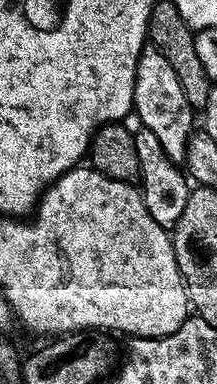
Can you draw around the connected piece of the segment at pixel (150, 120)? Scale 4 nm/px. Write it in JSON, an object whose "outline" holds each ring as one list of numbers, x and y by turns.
{"outline":[[145,45,138,57,132,106,134,114,136,117,138,115,141,121,139,123,151,131,164,145,185,144,195,129,195,124,193,124,195,109,186,100,173,65,166,61,159,50,150,45]]}

